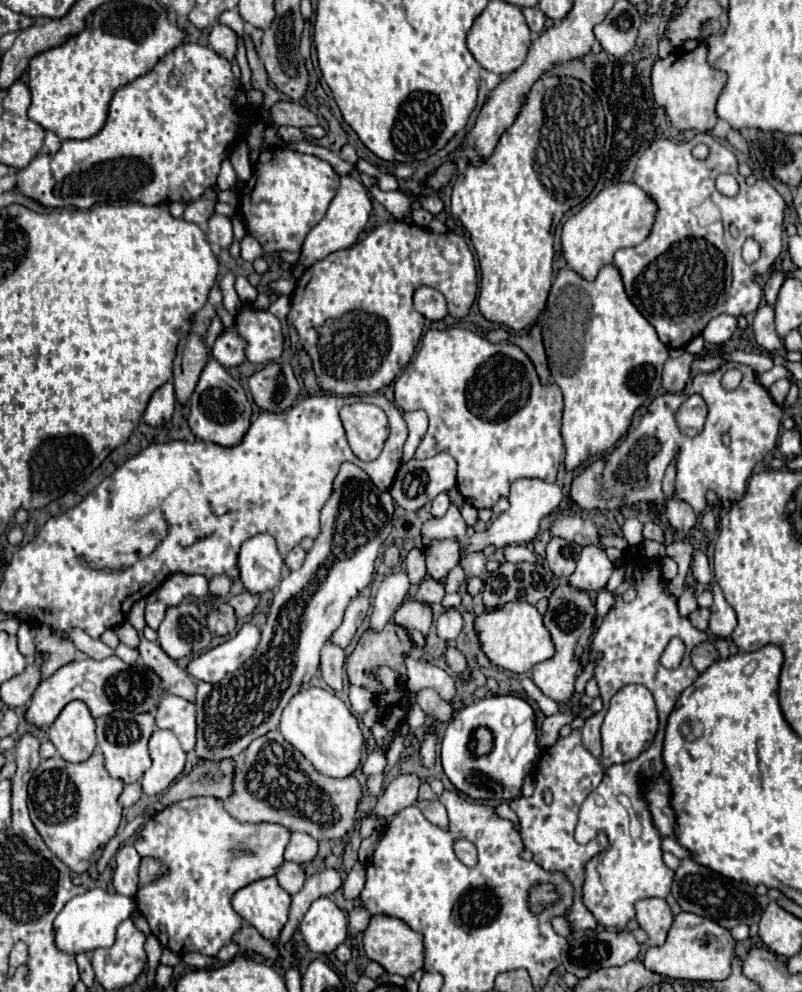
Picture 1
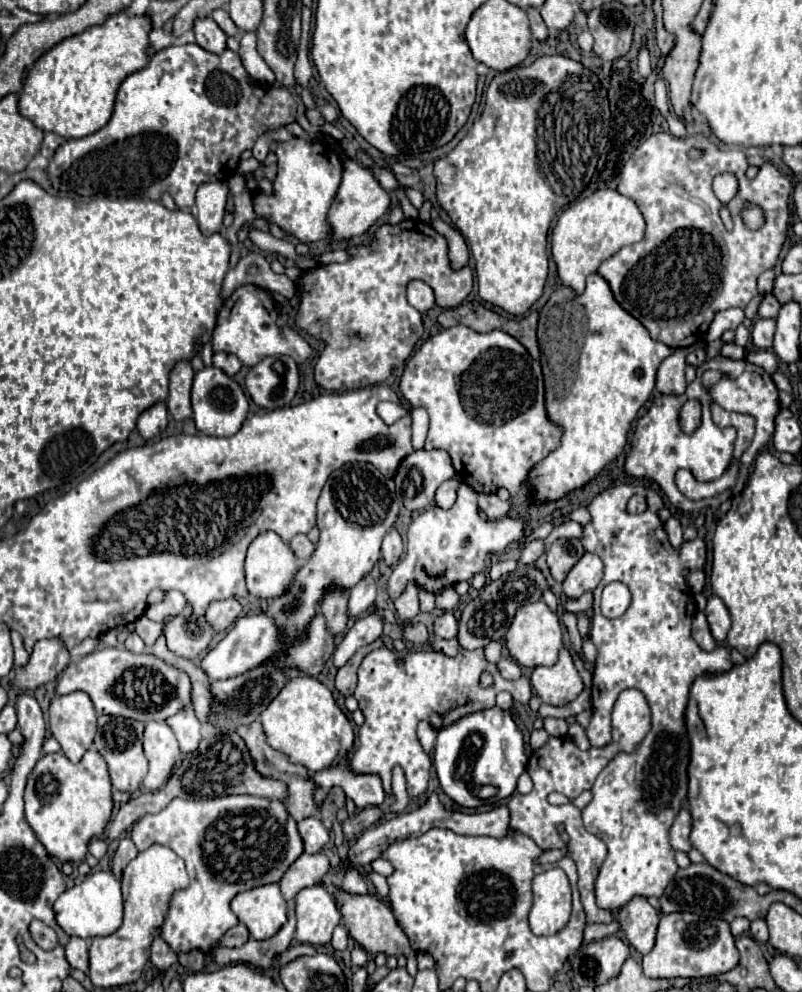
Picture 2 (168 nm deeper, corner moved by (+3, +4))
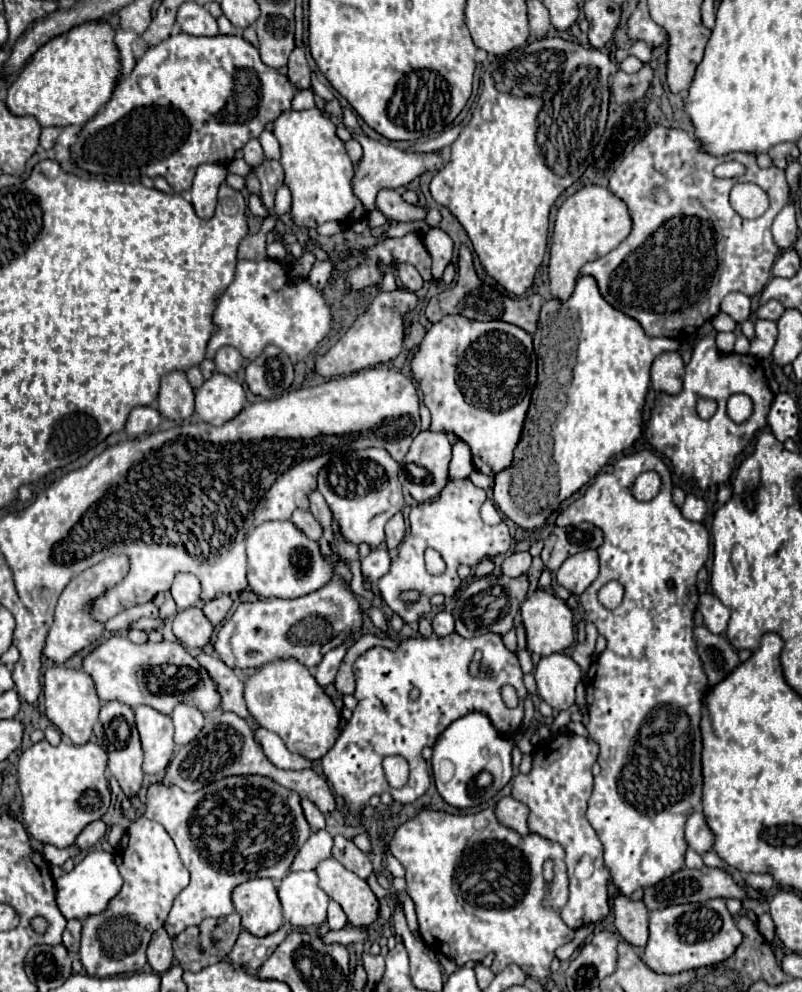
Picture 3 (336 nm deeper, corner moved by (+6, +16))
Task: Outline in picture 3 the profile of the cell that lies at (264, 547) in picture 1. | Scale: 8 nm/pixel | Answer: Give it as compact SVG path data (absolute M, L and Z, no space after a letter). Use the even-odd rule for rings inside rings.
M263 522L247 536L247 580L259 596L297 598L323 588L333 576L333 568L323 560L319 544L309 540L293 522Z

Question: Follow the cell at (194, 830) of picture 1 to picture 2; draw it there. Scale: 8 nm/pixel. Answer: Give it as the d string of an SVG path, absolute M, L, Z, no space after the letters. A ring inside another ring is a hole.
M222 796L210 800L172 800L162 812L146 814L132 826L132 840L138 848L146 850L152 844L164 844L172 848L184 862L190 874L190 886L172 896L168 914L162 926L162 940L176 952L188 952L192 948L208 950L228 928L236 926L238 920L232 920L230 902L236 894L246 892L256 886L280 882L286 870L294 860L304 852L304 842L296 828L296 820L288 814L286 806L280 800L260 798L260 796Z

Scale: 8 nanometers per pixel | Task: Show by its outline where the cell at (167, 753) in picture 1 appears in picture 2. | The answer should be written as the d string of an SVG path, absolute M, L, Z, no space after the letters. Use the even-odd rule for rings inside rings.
M148 722L146 724L144 754L148 760L148 774L144 778L144 788L156 790L168 782L172 768L180 756L176 736L166 722Z

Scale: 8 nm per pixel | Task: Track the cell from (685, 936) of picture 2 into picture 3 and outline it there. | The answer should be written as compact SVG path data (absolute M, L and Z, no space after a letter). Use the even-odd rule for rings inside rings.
M715 898L705 904L677 904L651 912L649 942L641 960L657 974L677 974L727 960L741 944L741 938L743 936L737 930L723 898Z

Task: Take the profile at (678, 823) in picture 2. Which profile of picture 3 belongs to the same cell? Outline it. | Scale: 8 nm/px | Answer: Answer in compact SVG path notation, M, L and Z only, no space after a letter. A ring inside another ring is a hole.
M697 806L697 810L685 822L685 840L687 840L687 846L699 854L705 854L707 850L711 850L713 832L705 824L705 816L701 812L701 806Z

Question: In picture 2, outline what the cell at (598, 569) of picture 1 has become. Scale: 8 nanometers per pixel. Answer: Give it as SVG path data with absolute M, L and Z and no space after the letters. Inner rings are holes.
M586 552L570 570L562 588L568 598L580 598L584 592L592 592L602 578L604 564L596 554Z

